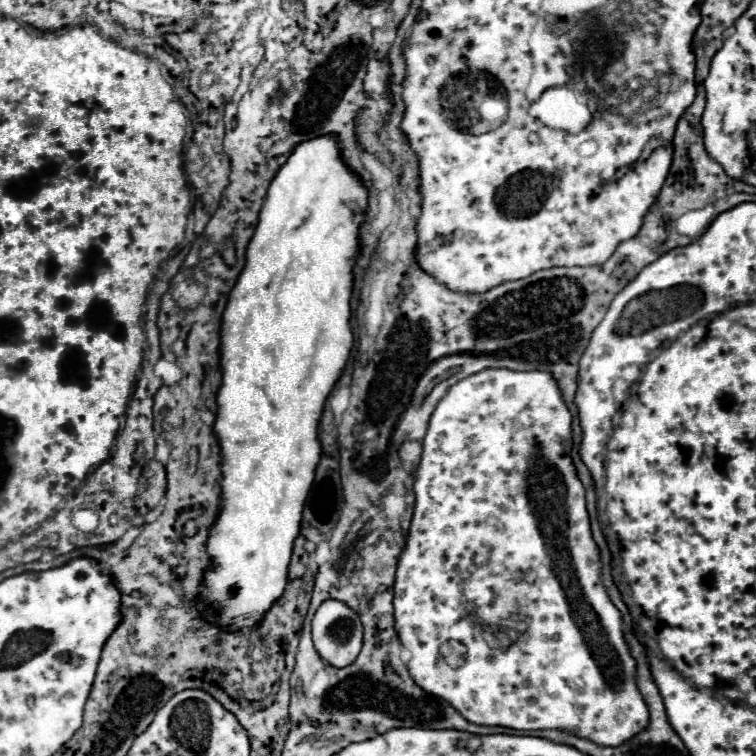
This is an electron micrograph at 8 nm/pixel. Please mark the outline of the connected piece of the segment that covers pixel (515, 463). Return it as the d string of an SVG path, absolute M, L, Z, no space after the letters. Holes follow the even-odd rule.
M484 370L478 374L472 374L458 384L454 384L446 398L442 398L432 414L428 432L424 436L424 452L420 466L416 470L416 482L414 482L414 494L416 494L416 506L414 506L414 518L408 534L408 542L404 552L400 554L398 560L398 570L396 570L396 586L394 586L394 618L396 618L396 632L402 640L402 644L412 652L412 658L408 662L408 672L414 678L414 682L424 688L426 692L450 702L466 720L478 726L504 726L504 728L514 728L514 730L540 730L540 728L560 728L566 732L572 732L576 736L588 738L600 746L620 746L634 734L642 732L648 726L648 708L636 688L634 682L634 670L636 662L628 652L628 646L622 636L622 618L618 608L610 602L602 582L600 582L600 558L598 558L598 548L596 542L592 540L590 532L590 522L588 522L588 512L586 512L586 498L584 498L584 486L578 480L572 460L568 456L572 448L572 414L564 406L562 394L548 372L512 372L512 370ZM486 432L492 436L486 444L488 448L482 448L482 440L486 440ZM516 542L516 560L520 570L504 570L504 566L490 564L490 558L500 556L500 548L506 548L508 544ZM486 594L492 594L492 600L486 602ZM468 616L474 616L470 620ZM504 622L504 632L506 626L516 626L516 622L522 622L524 626L530 628L530 640L526 646L502 646L502 648L490 648L486 640L480 634L480 628L476 624L488 624L494 628L496 624ZM430 630L434 642L430 646L416 646L416 632Z

